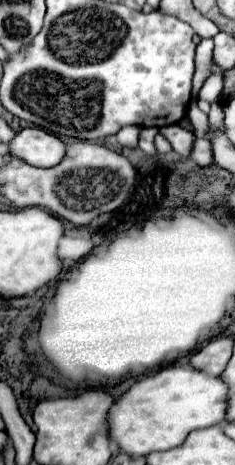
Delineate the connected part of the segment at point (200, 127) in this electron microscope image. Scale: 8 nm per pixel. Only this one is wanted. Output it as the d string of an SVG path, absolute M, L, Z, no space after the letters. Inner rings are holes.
M196 100L190 104L186 116L192 122L192 126L196 128L194 130L194 136L196 138L206 138L206 134L208 134L208 116L198 108L198 102Z

